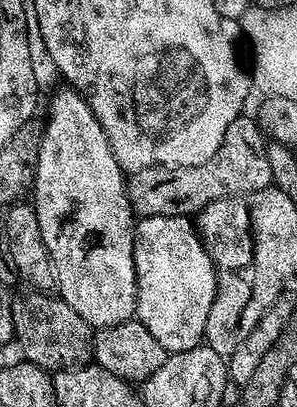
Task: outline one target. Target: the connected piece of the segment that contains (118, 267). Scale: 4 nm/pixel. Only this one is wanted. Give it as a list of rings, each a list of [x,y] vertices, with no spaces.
[[[75,92],[67,93],[55,95],[57,98],[52,102],[52,115],[48,118],[44,139],[38,142],[34,163],[34,209],[40,235],[56,270],[59,297],[70,304],[70,308],[74,308],[74,312],[78,312],[89,326],[109,328],[133,321],[136,312],[136,269],[132,255],[134,211],[127,195],[122,193],[126,186],[125,171],[112,155],[104,130],[87,102]]]

